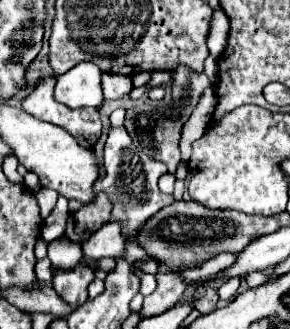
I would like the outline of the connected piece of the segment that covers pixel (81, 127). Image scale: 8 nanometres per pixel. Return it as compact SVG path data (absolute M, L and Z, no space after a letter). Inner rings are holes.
M43 74L35 90L23 98L23 110L35 114L37 118L65 128L81 146L91 148L101 136L101 120L95 108L69 108L59 104L53 96L55 76Z

